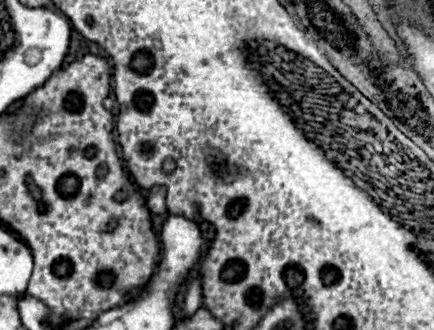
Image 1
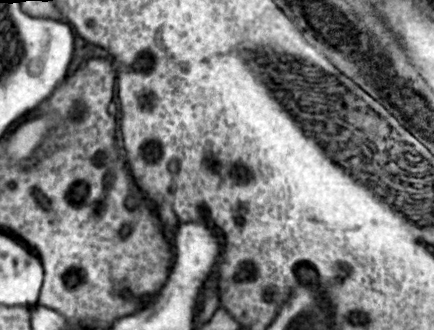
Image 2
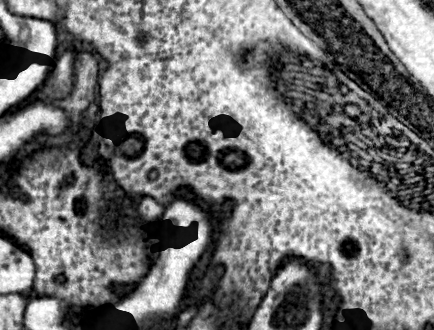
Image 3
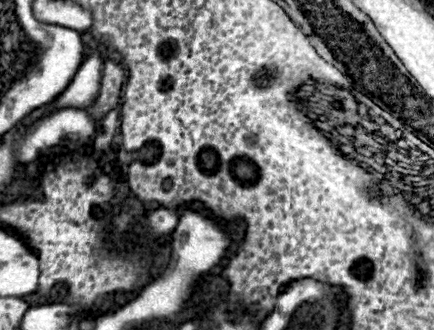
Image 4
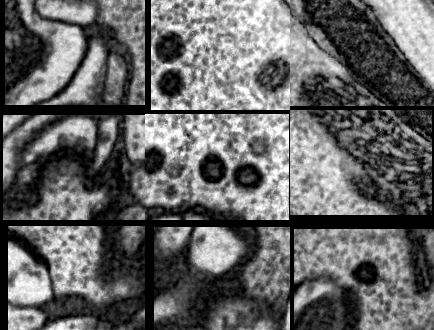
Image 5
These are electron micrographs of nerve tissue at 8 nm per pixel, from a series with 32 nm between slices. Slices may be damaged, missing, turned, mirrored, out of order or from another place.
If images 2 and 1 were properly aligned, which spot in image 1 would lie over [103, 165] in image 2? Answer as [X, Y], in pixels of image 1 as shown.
[96, 158]

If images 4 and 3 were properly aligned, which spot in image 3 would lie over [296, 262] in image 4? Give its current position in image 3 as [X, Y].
[286, 240]

